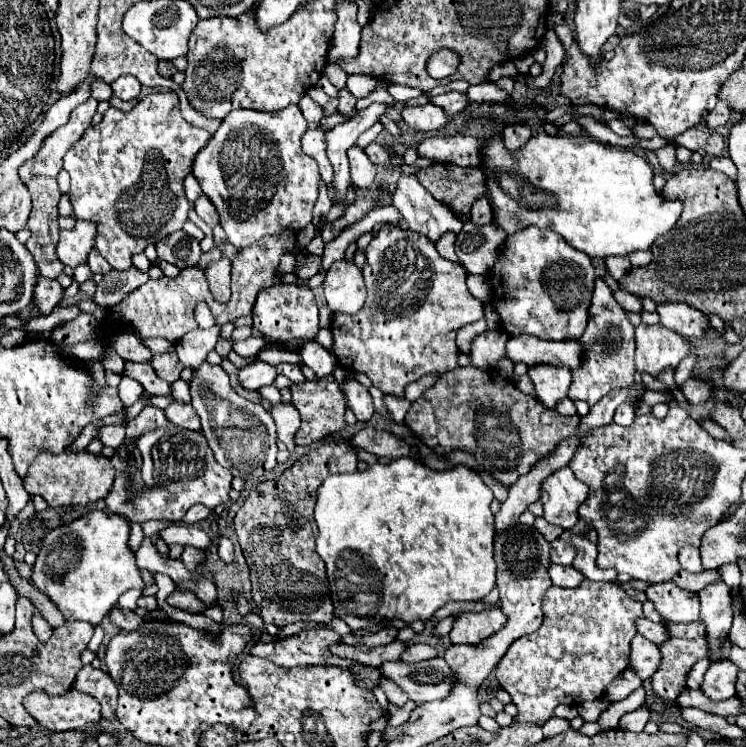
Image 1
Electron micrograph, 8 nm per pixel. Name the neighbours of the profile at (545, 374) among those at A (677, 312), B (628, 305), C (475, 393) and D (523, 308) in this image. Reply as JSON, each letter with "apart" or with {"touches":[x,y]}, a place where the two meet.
{"A":"apart","B":"apart","C":{"touches":[544,405]},"D":"apart"}

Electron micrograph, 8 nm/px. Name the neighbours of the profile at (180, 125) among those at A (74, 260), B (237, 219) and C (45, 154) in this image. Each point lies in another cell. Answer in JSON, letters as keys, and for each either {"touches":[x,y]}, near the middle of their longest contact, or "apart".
{"A":{"touches":[93,224]},"B":{"touches":[198,153]},"C":{"touches":[71,147]}}

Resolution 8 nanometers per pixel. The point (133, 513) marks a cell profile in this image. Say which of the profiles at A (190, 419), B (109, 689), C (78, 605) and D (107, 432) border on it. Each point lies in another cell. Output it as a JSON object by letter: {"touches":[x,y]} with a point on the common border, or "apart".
{"A":{"touches":[178,426]},"B":"apart","C":{"touches":[121,516]},"D":{"touches":[125,438]}}

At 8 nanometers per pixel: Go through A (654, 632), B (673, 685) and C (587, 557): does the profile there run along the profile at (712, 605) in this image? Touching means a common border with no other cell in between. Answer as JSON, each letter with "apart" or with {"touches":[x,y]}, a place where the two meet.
{"A":"apart","B":{"touches":[707,635]},"C":"apart"}

